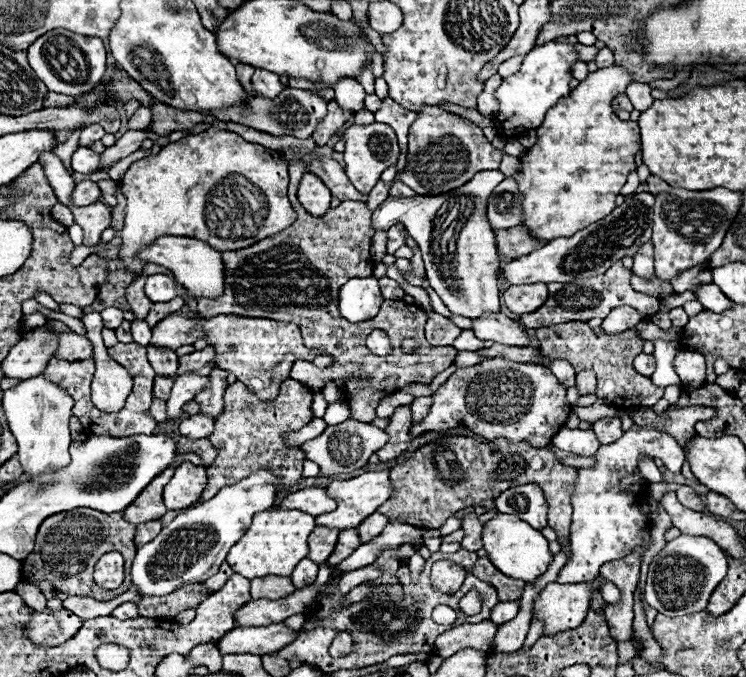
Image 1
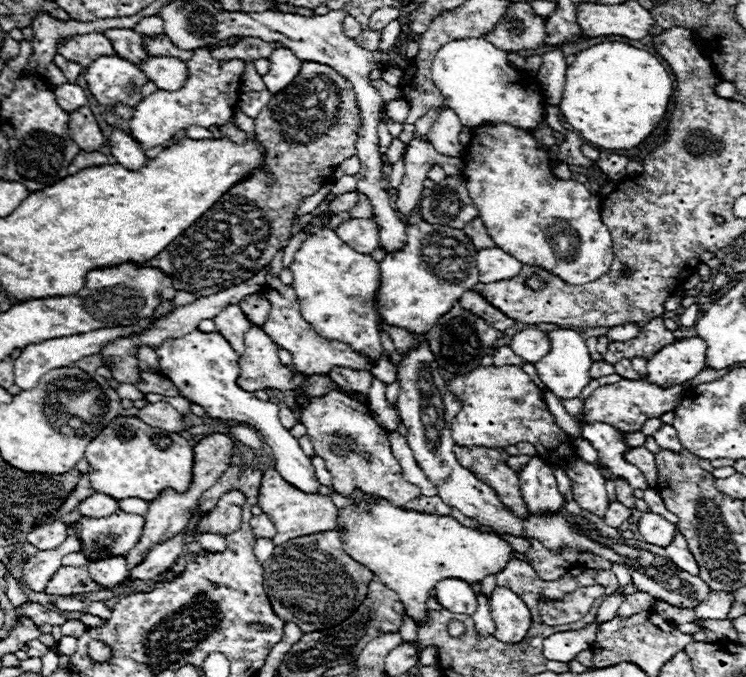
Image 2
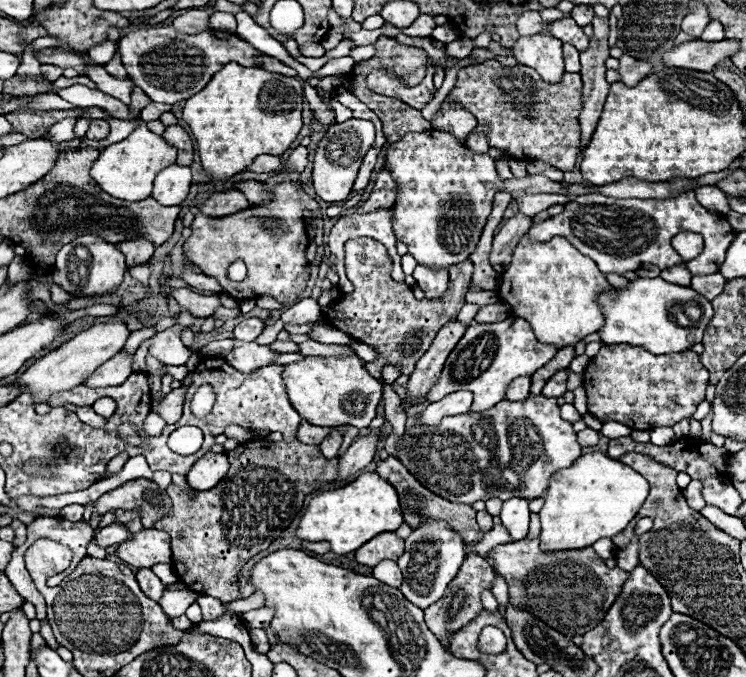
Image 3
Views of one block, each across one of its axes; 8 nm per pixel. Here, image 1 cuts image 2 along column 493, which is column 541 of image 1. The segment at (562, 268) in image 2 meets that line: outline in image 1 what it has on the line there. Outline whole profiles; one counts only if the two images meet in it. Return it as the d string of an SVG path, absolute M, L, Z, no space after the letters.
M624 66L598 68L570 92L568 98L548 110L542 126L536 128L538 142L522 156L522 172L514 174L522 190L524 222L534 238L550 240L590 222L598 222L616 208L616 196L628 174L636 170L636 154L640 150L640 128L636 122L620 120L610 110L614 96L634 82L632 72Z

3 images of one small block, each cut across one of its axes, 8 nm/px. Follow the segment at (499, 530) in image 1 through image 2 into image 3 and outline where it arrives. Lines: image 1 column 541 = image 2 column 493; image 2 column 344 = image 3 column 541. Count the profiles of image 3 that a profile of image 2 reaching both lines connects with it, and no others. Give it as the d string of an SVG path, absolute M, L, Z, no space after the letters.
M592 452L580 456L570 468L554 472L544 494L540 514L540 546L546 552L554 550L582 550L600 538L620 534L628 522L638 514L648 496L648 482L644 476L624 466L606 454Z

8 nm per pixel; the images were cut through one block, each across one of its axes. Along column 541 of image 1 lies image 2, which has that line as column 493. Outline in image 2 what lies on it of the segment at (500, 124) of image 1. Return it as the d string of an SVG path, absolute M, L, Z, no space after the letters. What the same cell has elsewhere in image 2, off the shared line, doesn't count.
M484 38L454 40L442 46L432 62L432 78L444 94L444 106L452 108L468 128L504 122L536 132L544 120L544 94L538 80L528 72L512 68L508 52L494 48Z

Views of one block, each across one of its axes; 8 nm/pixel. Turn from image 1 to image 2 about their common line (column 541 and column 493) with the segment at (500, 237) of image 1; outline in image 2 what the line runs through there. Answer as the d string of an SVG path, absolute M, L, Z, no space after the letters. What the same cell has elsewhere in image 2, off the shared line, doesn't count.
M476 218L474 222L470 222L464 230L466 230L466 236L474 242L474 246L476 246L478 250L482 250L482 248L490 248L490 246L496 246L496 244L492 242L492 238L490 238L490 234L488 234L488 230L486 230L486 226L482 224L480 218Z

